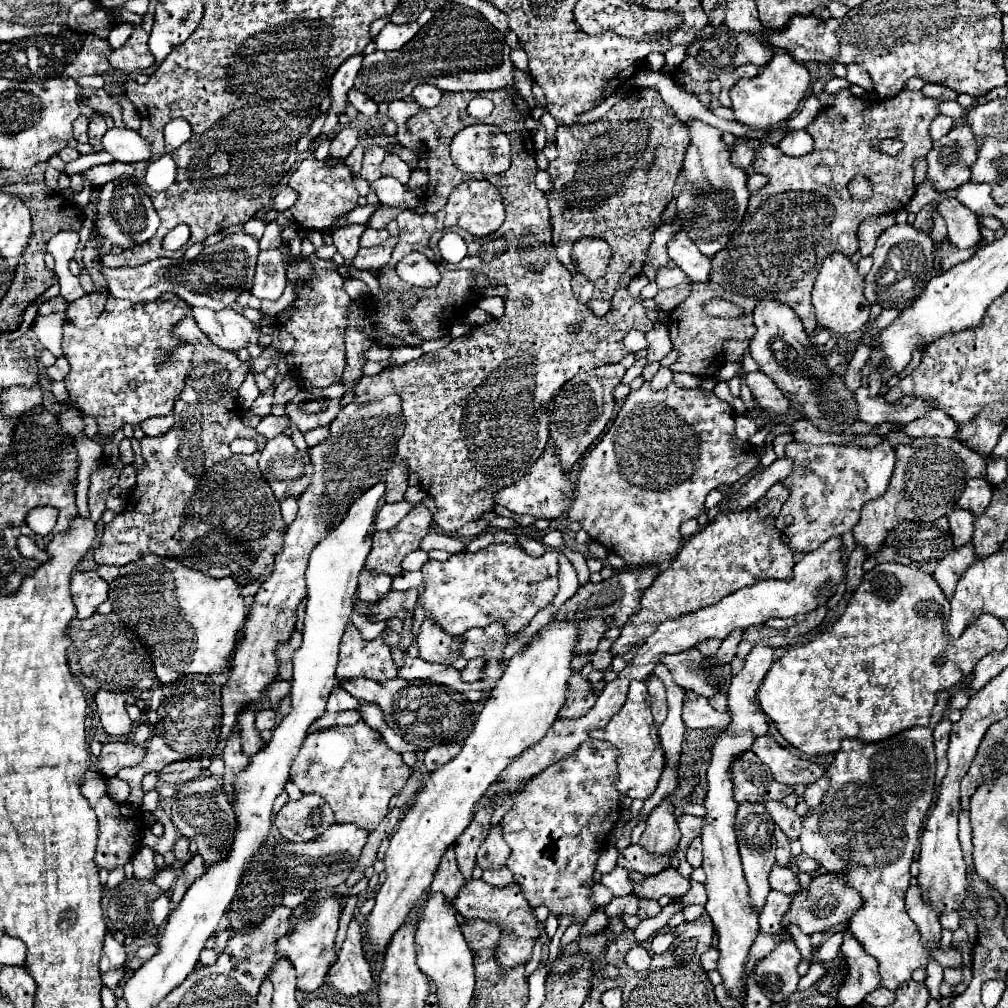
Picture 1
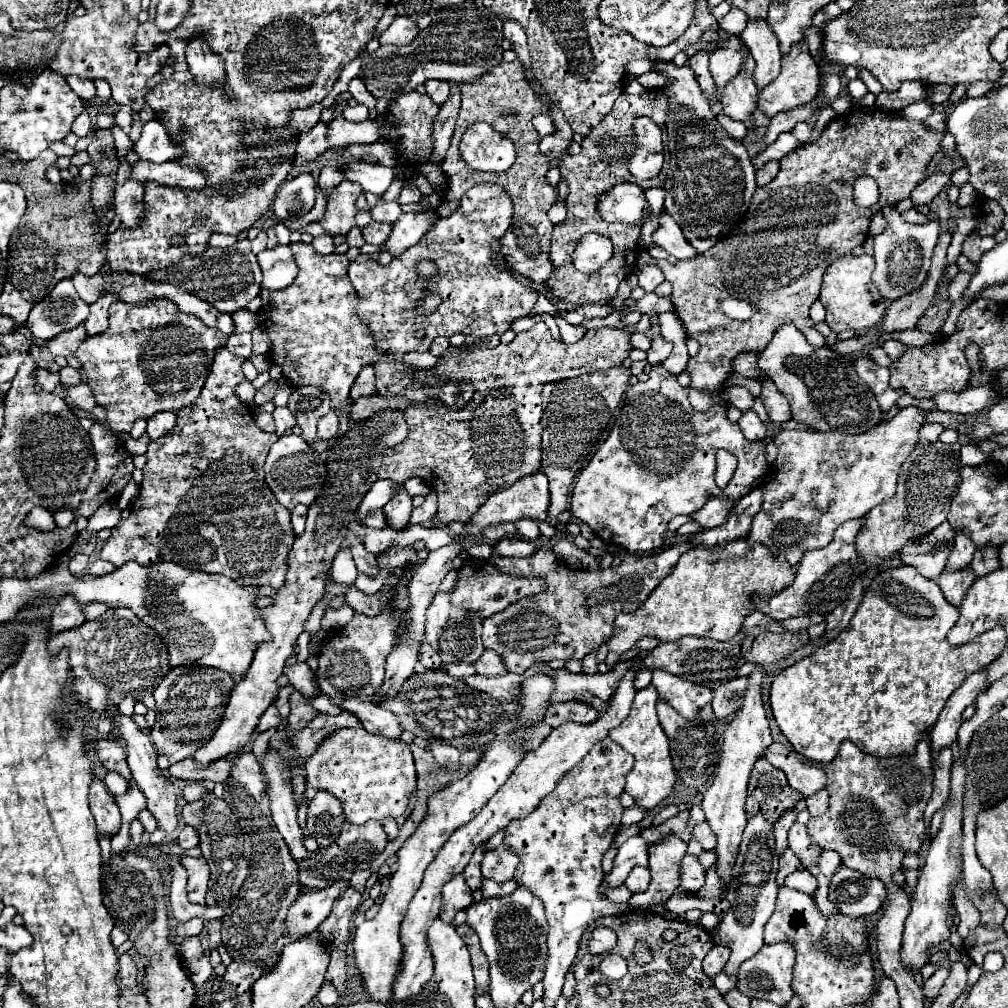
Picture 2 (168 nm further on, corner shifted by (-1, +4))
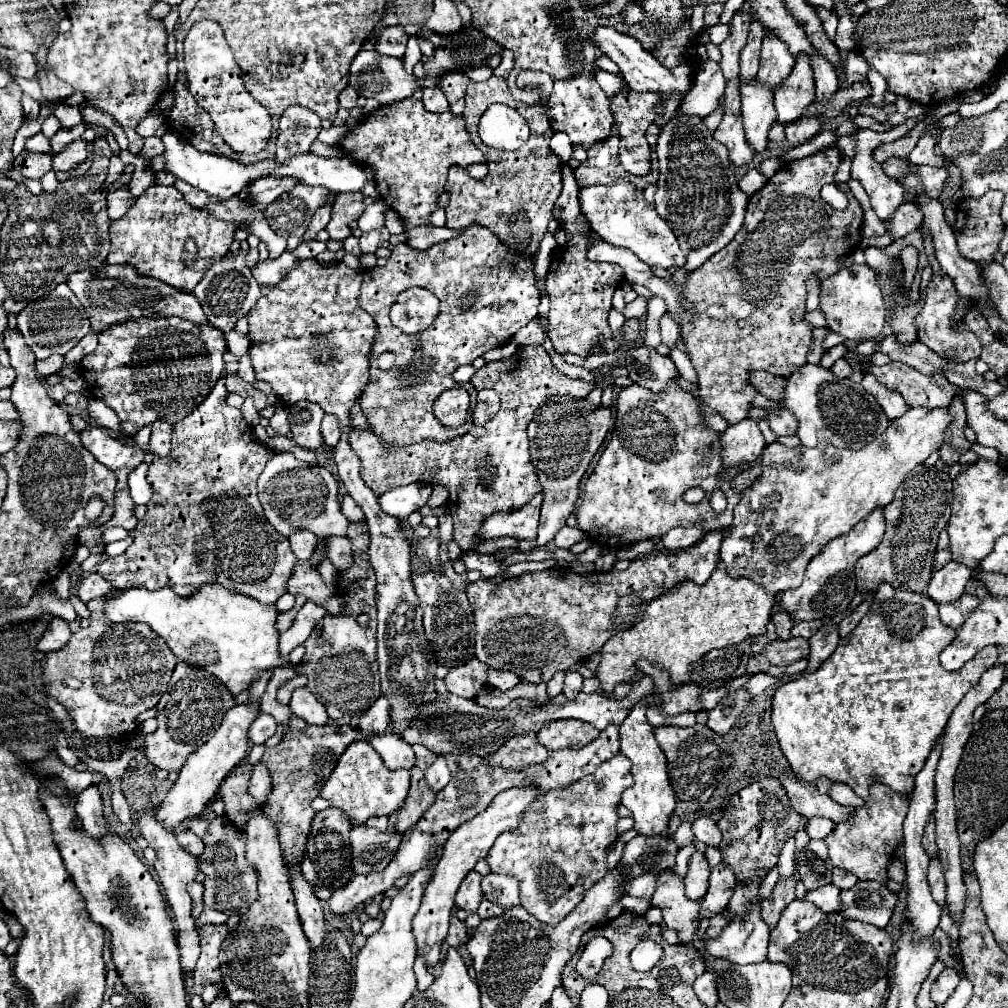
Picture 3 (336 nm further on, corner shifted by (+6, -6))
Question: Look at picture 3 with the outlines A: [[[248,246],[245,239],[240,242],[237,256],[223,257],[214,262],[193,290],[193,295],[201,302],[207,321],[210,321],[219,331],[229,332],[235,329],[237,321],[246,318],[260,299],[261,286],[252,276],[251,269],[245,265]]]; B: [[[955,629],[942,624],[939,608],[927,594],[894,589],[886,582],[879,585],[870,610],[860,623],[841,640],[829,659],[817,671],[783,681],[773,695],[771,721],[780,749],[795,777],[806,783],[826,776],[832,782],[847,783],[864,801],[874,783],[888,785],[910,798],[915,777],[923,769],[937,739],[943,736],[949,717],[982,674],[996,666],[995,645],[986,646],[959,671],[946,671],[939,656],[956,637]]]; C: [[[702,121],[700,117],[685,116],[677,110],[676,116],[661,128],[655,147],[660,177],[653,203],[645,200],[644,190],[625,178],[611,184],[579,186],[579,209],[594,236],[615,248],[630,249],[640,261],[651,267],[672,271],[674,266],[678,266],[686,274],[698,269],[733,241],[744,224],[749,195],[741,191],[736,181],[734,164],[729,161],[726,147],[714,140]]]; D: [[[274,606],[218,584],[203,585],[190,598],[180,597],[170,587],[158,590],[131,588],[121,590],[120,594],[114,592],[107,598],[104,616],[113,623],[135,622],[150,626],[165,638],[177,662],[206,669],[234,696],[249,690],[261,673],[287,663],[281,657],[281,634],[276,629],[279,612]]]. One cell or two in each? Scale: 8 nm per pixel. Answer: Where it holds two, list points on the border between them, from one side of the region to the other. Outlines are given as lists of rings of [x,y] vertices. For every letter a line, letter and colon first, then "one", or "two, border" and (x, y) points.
A: one
B: one
C: two, border (653, 203), (655, 211), (672, 230), (686, 256), (681, 268)
D: one

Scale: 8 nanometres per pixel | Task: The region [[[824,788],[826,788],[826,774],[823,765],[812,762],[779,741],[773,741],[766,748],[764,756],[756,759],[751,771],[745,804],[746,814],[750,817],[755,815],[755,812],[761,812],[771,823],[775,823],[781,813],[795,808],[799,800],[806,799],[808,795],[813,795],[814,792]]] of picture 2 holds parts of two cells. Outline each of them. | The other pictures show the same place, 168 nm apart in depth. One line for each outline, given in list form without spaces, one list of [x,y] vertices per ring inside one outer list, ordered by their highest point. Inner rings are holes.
[[[779,741],[769,744],[764,752],[764,759],[776,769],[783,771],[789,785],[798,791],[802,798],[806,799],[808,795],[826,788],[824,766],[812,762]]]
[[[764,756],[756,759],[748,780],[747,816],[761,812],[771,823],[775,823],[781,813],[795,808],[801,799],[802,795],[789,785],[783,771],[773,767]]]

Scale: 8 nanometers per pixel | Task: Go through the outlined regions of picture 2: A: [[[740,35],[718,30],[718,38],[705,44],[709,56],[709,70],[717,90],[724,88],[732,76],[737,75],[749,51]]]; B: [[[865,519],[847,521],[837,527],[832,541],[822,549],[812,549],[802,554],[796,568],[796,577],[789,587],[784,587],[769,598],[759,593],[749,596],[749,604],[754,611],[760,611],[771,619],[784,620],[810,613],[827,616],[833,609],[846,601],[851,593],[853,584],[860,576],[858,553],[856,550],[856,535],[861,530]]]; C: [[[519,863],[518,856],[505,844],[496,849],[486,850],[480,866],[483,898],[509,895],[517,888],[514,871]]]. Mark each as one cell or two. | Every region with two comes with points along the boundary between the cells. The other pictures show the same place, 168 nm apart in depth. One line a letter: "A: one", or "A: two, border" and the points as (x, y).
A: one
B: one
C: two, border (482, 878), (492, 878), (498, 882), (513, 879)

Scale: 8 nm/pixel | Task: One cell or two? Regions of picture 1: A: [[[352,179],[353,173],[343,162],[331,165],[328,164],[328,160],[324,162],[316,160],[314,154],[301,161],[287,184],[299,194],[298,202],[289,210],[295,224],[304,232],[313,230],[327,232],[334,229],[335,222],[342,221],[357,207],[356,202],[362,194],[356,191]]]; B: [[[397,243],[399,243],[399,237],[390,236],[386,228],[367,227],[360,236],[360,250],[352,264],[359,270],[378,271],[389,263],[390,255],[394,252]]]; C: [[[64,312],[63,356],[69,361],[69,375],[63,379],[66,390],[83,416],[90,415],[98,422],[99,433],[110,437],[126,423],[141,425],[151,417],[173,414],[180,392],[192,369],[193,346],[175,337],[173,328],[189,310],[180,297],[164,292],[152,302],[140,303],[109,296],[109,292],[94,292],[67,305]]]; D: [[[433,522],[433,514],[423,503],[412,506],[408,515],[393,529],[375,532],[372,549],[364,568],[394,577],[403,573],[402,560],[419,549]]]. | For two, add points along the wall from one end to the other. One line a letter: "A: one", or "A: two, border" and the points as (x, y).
A: one
B: two, border (391, 236), (379, 245), (360, 248)
C: two, border (109, 296), (92, 324), (80, 327), (72, 322), (65, 323)
D: one

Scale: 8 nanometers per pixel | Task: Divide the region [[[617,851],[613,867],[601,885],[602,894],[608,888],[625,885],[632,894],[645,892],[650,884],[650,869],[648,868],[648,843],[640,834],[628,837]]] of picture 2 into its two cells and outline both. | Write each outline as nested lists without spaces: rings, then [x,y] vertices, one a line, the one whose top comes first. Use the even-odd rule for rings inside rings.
[[[640,834],[628,837],[617,851],[613,861],[613,867],[601,885],[602,894],[606,894],[608,888],[622,885],[626,875],[635,866],[648,867],[648,843],[641,838]]]
[[[635,866],[631,872],[626,875],[623,883],[632,894],[637,892],[645,892],[650,884],[650,869],[648,867]]]

